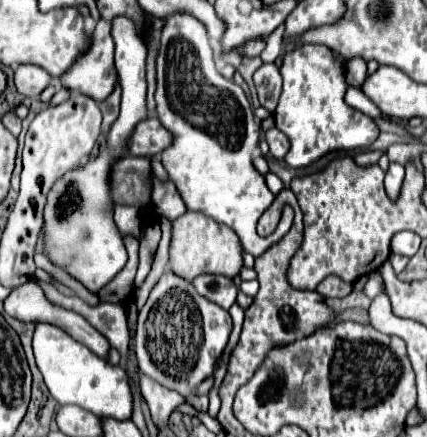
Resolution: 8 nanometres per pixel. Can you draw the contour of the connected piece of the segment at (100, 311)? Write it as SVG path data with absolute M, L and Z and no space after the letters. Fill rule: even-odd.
M37 280L37 284L41 284L41 290L45 292L45 296L49 296L49 300L53 300L55 304L61 304L61 308L69 308L75 310L77 314L81 314L85 320L89 320L107 340L113 348L121 350L121 368L125 368L125 352L127 352L127 344L129 344L129 330L127 330L127 320L125 320L125 308L121 308L119 304L111 304L111 302L103 302L99 306L87 306L79 296L63 296L53 284Z

